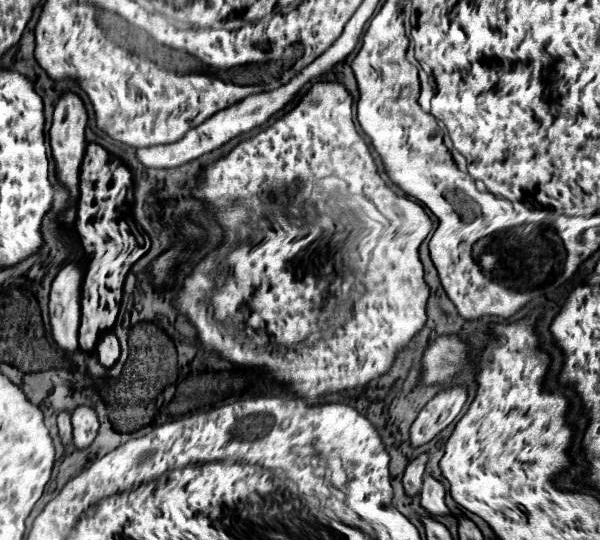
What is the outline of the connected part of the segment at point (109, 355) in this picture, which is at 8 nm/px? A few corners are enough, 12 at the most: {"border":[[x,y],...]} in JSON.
{"border":[[112,333],[100,339],[96,353],[100,365],[110,369],[120,355]]}

